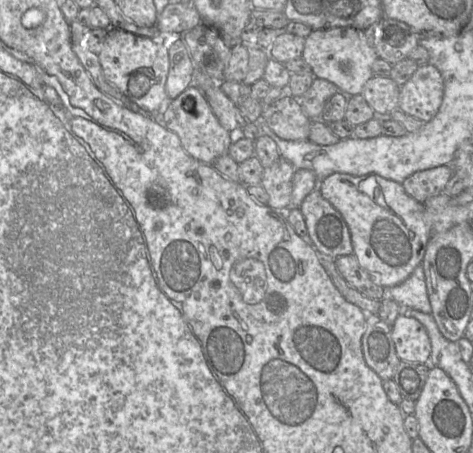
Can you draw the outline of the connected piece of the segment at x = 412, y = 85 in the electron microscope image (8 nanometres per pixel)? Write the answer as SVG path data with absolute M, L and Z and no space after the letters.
M432 64L420 65L400 87L398 109L426 123L437 114L443 100L444 81Z

